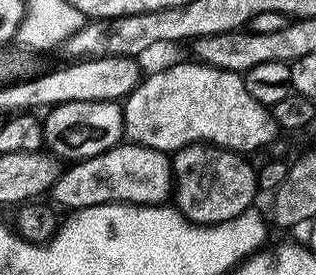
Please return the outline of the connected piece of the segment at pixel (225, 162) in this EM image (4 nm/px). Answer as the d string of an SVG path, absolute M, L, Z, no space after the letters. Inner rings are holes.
M191 143L178 149L171 156L172 178L174 180L174 203L180 214L186 216L191 223L221 223L238 217L247 207L257 202L258 188L256 186L255 166L247 163L245 156L229 147L218 147L214 143Z

